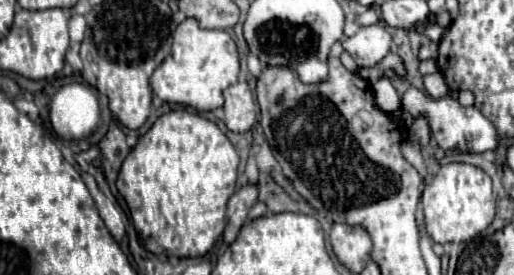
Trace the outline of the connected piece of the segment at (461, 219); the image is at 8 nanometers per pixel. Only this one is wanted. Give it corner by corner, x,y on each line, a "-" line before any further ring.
449,163
439,169
439,173
425,185
421,203
425,209
427,233
435,243
461,243
483,233
495,217
495,197
491,189
491,177
467,163

